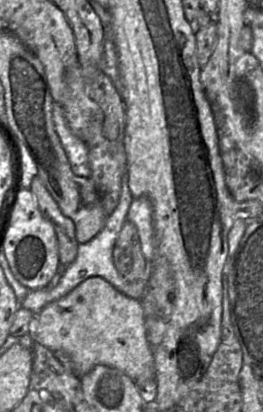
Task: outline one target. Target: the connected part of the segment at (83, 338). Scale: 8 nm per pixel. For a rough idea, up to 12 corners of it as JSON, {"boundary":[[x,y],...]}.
{"boundary":[[89,277],[47,304],[30,334],[97,365],[155,380],[141,301]]}

